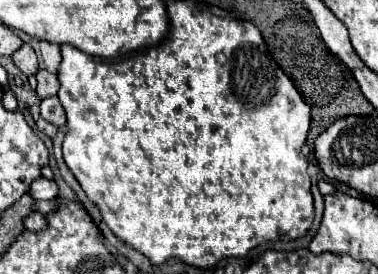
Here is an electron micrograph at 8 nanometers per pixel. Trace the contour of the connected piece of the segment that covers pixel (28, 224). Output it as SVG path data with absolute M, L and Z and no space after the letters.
M39 212L32 213L24 219L24 226L30 231L41 231L47 227L46 218Z

